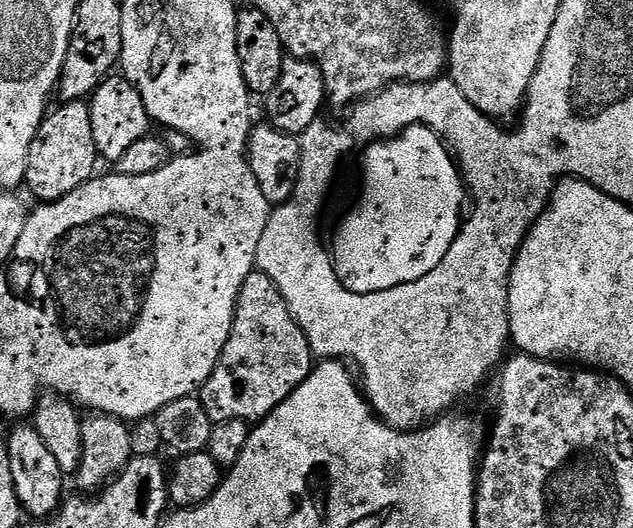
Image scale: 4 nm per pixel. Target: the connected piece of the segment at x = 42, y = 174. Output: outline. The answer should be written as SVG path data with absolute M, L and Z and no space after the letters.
M67 101L55 112L49 113L40 125L40 134L31 146L28 159L27 188L38 198L41 203L52 203L61 200L66 194L72 193L80 185L84 185L95 177L96 162L100 160L99 152L94 142L93 120L91 107L83 101Z

